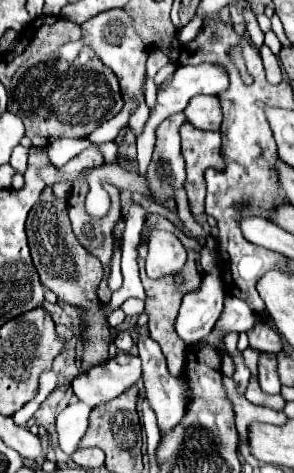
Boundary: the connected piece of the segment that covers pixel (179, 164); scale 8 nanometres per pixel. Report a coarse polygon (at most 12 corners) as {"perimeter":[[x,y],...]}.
{"perimeter":[[185,113],[157,127],[145,175],[157,203],[185,183],[179,127]]}

